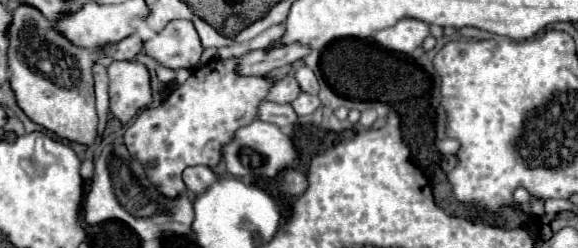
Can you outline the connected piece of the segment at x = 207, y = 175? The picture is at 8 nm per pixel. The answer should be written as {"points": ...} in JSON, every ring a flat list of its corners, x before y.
{"points":[[193,166,183,172,183,180,187,184,187,190,191,194,197,194,197,192,205,192,205,188,209,188,213,180,217,180,217,174,207,166]]}

